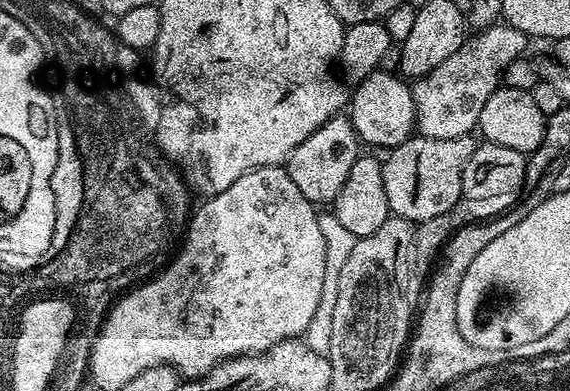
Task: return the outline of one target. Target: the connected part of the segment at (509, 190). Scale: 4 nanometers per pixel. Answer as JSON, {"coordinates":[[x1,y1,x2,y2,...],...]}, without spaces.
{"coordinates":[[491,141,475,144,472,159,468,159,468,167,464,167,462,180,465,212,474,219,489,219,513,210,526,181,528,182,527,154,512,151,512,147,500,147,500,143]]}

